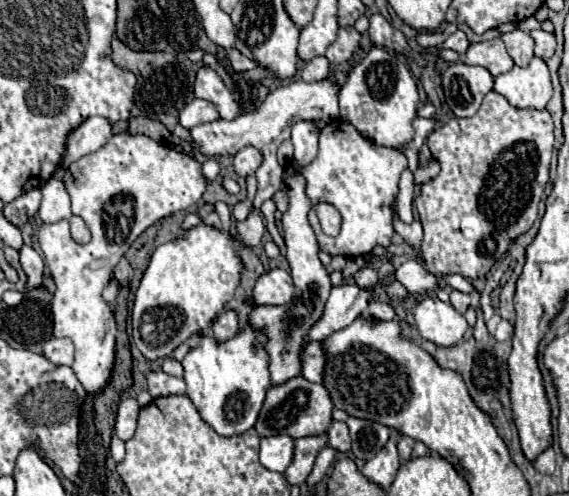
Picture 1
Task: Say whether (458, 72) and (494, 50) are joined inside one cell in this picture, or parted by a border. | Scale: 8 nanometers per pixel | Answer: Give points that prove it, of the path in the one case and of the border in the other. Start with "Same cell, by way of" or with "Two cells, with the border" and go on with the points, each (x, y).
Two cells, with the border (462, 60), (467, 65), (484, 67), (485, 69), (487, 69), (487, 71), (489, 71), (489, 73), (491, 73), (491, 75), (494, 78)

